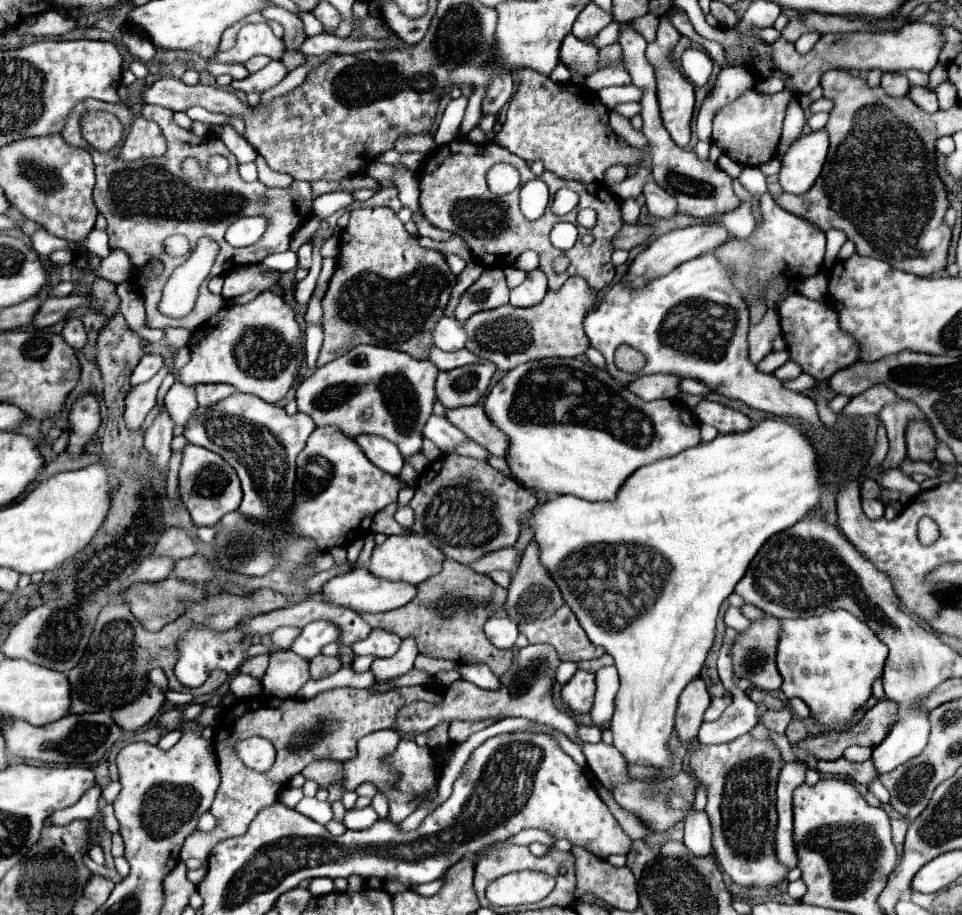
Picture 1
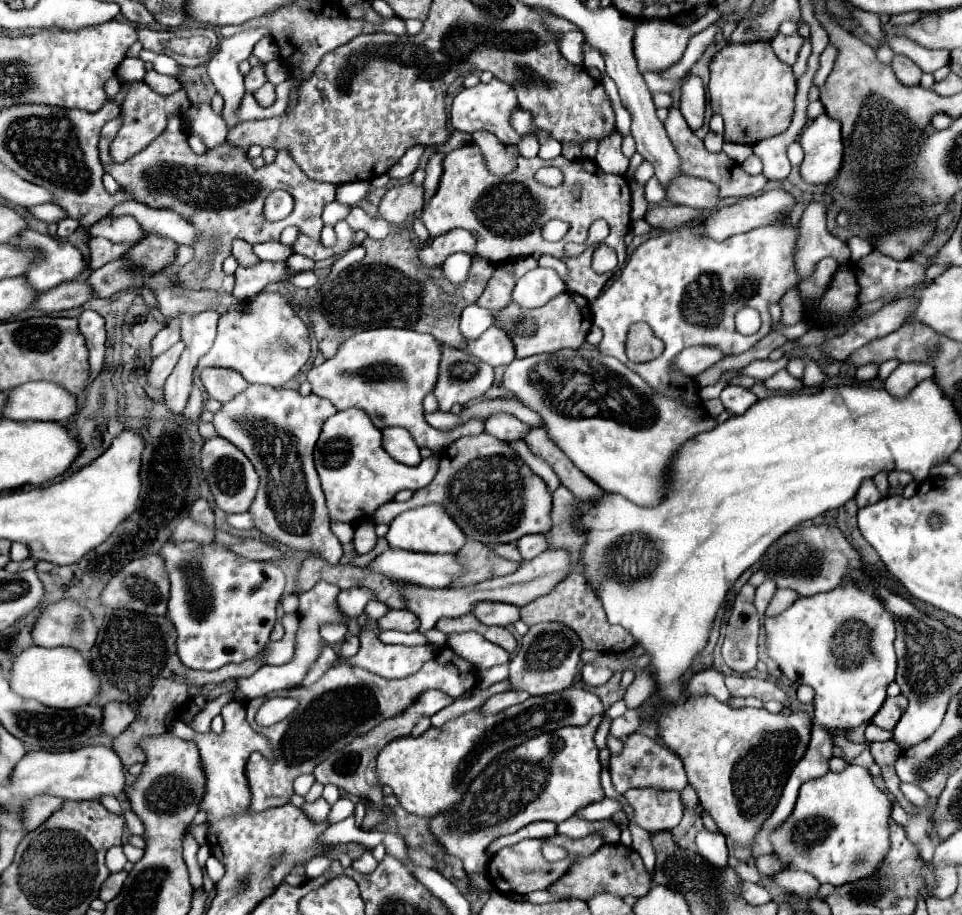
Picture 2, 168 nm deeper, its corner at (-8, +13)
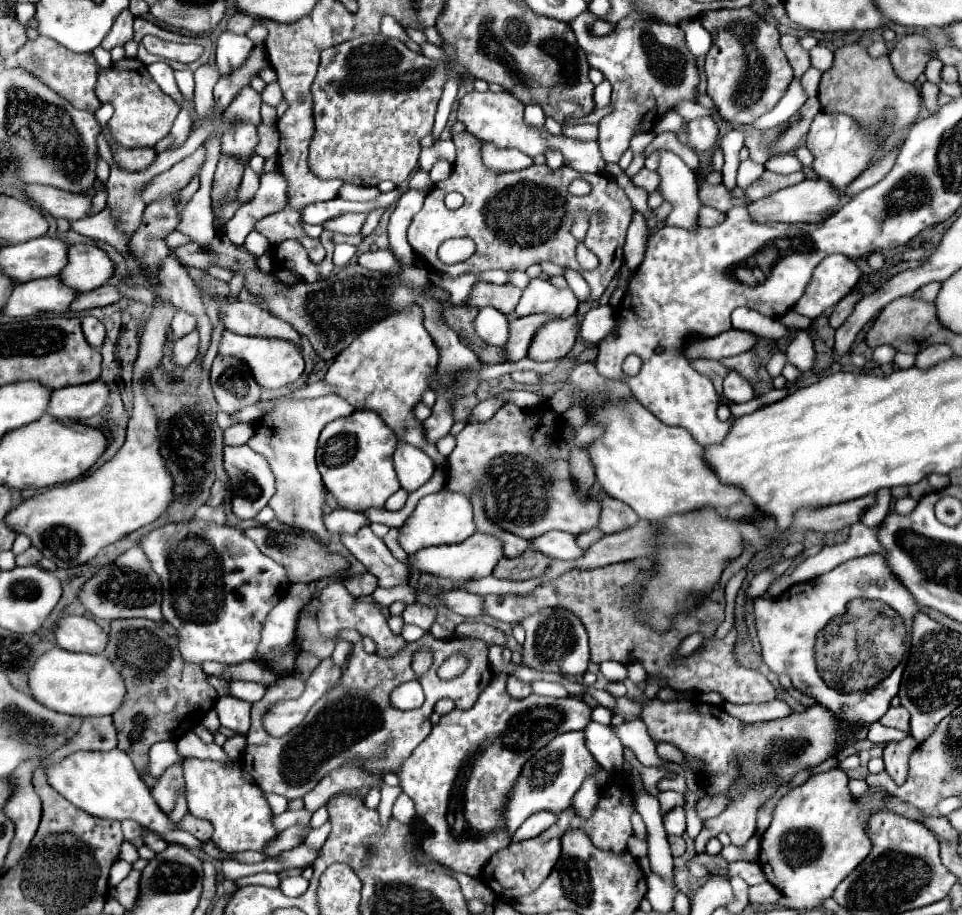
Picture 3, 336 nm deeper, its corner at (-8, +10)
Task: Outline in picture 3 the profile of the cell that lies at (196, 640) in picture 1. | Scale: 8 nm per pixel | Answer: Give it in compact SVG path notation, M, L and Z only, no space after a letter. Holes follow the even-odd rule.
M191 519L187 523L167 523L169 527L157 527L153 529L151 533L147 533L143 539L141 539L141 549L145 551L145 555L149 557L151 561L151 567L153 571L159 575L161 579L161 585L163 585L163 619L167 623L171 623L175 629L177 629L177 635L179 635L179 651L181 651L181 657L185 663L195 663L195 665L203 665L205 661L219 661L219 663L225 663L225 665L239 665L239 663L245 663L245 661L251 661L255 655L257 655L257 647L259 647L259 641L261 641L261 629L263 629L263 623L269 615L269 611L287 595L289 591L289 579L287 579L287 573L285 569L275 563L273 559L269 559L267 555L263 555L257 545L247 539L243 535L243 531L235 529L235 527L229 527L229 525L207 525L205 521L197 521L197 519Z

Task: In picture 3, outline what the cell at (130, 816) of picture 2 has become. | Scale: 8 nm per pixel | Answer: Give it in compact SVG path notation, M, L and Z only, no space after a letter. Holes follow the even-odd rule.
M147 831L145 835L143 835L143 843L149 847L149 849L153 849L155 853L159 853L159 851L163 851L165 847L167 847L167 841L163 841L157 833L153 833L153 831Z

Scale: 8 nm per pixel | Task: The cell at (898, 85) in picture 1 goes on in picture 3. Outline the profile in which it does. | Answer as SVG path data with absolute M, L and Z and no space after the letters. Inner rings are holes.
M917 33L907 35L901 41L897 41L893 51L889 53L889 59L897 77L905 79L907 83L915 83L917 77L923 73L927 55L931 51L933 51L933 45Z

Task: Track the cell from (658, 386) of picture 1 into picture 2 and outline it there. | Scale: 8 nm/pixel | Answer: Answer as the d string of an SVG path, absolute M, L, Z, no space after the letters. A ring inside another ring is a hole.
M697 346L697 348L685 348L677 358L675 358L675 366L695 378L699 376L703 370L711 368L713 364L717 364L723 358L723 352L719 348L709 348L709 346Z

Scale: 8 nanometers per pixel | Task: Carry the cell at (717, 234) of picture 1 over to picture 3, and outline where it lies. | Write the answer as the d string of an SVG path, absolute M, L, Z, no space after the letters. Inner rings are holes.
M805 179L799 185L785 187L765 199L751 201L747 205L747 211L753 223L817 223L823 221L827 211L831 211L837 203L839 197L835 195L835 187L823 183L823 179Z

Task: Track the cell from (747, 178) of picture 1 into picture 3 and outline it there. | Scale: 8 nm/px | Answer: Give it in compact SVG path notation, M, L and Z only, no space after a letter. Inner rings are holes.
M751 159L743 161L743 163L739 165L739 173L737 173L737 187L743 189L745 185L751 185L763 171L765 171L763 165L759 165L759 163L751 161Z

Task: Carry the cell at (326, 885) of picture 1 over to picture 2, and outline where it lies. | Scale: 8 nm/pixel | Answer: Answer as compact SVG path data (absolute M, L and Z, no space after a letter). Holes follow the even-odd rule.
M315 856L315 858L311 858L307 864L305 864L305 874L307 874L307 878L317 878L317 876L321 876L323 872L327 872L327 868L329 868L329 858L327 856Z

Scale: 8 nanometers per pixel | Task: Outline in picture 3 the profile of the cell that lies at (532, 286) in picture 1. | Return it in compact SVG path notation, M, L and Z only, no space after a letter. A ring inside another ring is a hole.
M531 279L523 289L515 315L523 317L531 313L545 313L555 317L569 317L577 311L577 305L579 301L569 287L559 289L545 279Z

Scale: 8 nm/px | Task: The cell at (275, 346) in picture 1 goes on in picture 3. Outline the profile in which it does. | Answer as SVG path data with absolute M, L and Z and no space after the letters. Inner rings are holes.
M223 331L221 333L221 343L219 343L219 355L223 357L237 357L247 363L251 369L253 377L261 387L267 389L279 389L285 387L293 381L297 381L305 369L305 361L301 355L301 349L297 349L295 343L285 341L285 339L269 339L269 337L247 337L247 335L237 335L233 331Z

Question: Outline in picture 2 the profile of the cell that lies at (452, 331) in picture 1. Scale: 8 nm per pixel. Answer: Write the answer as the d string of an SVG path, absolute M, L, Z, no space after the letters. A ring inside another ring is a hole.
M471 304L461 314L461 334L467 340L475 340L489 326L493 326L493 322L495 322L495 314L493 312L489 312L487 308L481 308L477 304Z

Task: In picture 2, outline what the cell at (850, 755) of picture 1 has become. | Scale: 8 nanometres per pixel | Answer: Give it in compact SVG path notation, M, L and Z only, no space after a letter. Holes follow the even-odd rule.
M869 722L867 724L867 730L865 730L865 738L867 738L867 742L883 742L883 740L891 740L893 738L893 732L881 730L873 722Z

